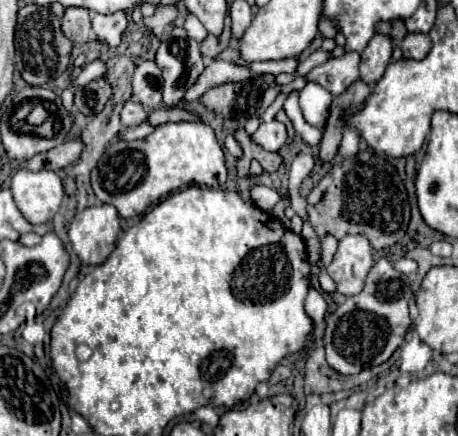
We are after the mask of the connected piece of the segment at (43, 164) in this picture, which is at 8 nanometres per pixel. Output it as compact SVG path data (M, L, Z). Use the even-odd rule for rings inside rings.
M80 139L66 141L66 143L62 143L60 147L54 147L52 151L46 151L46 153L40 153L40 155L32 157L32 159L28 161L28 169L30 169L30 171L42 171L42 169L58 171L58 169L74 163L74 161L80 157L82 147L84 147L84 145L80 143Z

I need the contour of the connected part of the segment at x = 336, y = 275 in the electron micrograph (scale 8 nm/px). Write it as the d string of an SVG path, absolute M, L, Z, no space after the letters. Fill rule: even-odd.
M346 235L340 239L334 261L326 267L326 273L334 279L336 291L342 295L356 295L372 265L374 255L368 239L364 235Z

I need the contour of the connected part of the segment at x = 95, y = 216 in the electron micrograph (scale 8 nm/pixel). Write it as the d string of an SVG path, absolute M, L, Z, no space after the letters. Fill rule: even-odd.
M112 205L88 207L74 215L68 239L82 265L100 265L114 249L120 217Z

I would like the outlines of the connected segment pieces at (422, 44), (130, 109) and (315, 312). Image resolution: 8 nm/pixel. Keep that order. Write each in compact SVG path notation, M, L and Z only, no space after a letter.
M408 33L400 41L400 49L404 53L404 59L424 59L430 51L430 37L426 33Z
M128 101L122 109L122 125L124 127L136 127L148 119L148 111L138 101Z
M310 287L308 295L306 295L306 313L314 321L322 321L324 319L324 313L326 313L326 301L320 295L320 291L316 291L314 287Z

